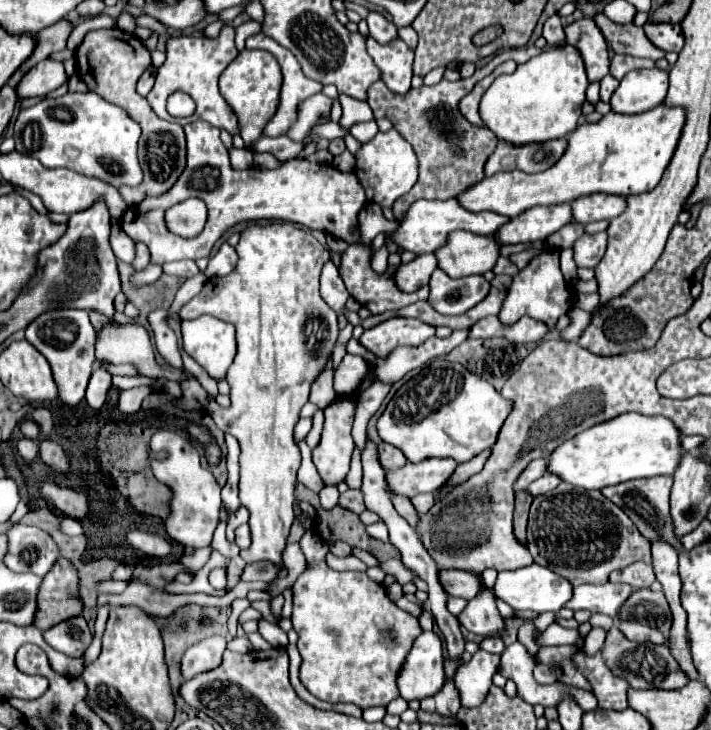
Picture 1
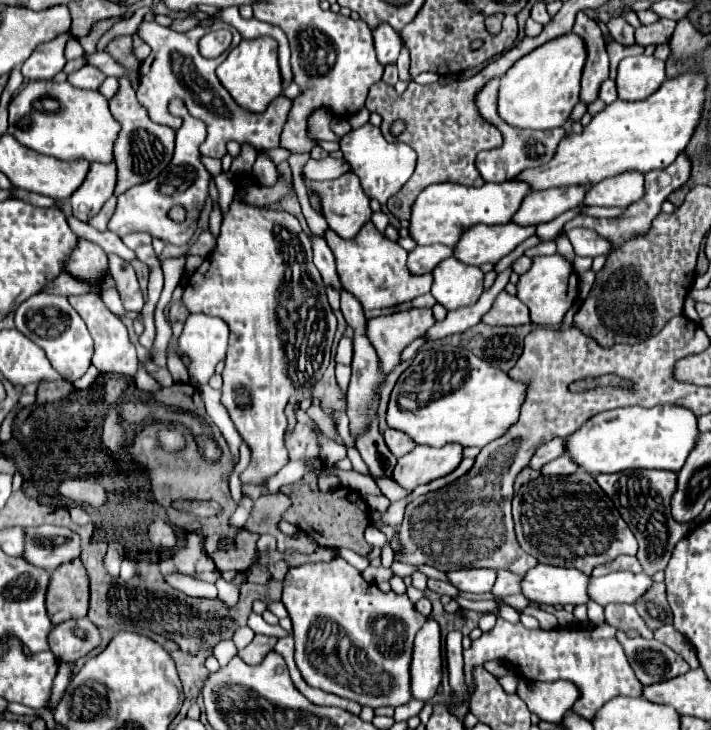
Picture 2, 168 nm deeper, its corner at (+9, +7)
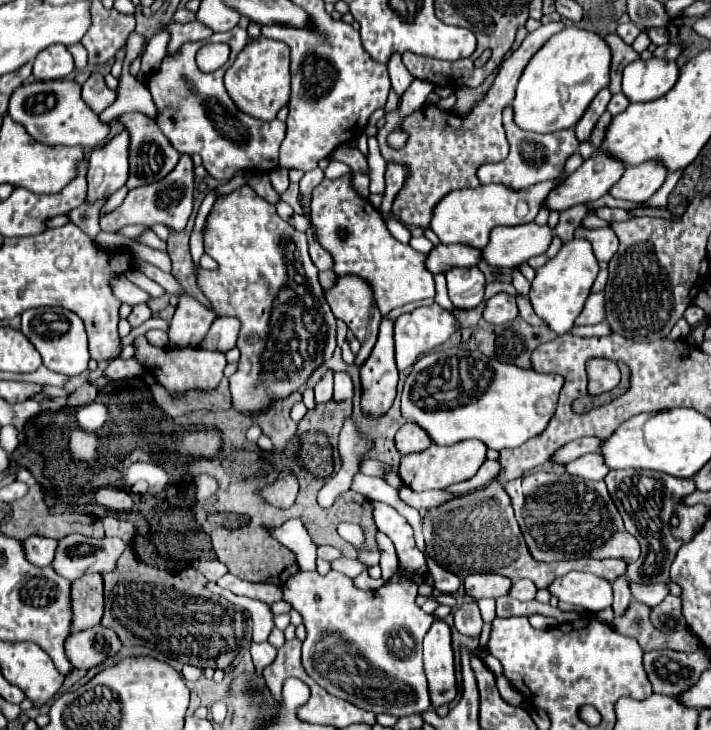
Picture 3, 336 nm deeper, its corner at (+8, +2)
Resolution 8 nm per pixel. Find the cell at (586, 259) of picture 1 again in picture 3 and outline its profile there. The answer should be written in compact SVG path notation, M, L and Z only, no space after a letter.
M577 227L575 235L585 235L585 239L591 241L595 257L599 261L609 261L615 255L617 245L619 245L617 235L611 227L601 227L601 229L591 229L591 231L587 231L583 227Z

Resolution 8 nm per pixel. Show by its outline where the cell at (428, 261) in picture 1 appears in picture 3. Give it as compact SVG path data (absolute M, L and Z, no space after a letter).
M439 245L427 255L431 273L445 273L453 267L475 267L481 263L481 251L467 245Z

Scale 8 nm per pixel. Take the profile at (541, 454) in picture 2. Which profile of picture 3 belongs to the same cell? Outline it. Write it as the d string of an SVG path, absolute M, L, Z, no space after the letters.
M581 437L581 439L575 439L573 443L567 443L565 447L557 449L553 455L553 461L569 463L569 461L573 461L585 453L599 451L601 445L603 445L603 439L599 439L599 437Z

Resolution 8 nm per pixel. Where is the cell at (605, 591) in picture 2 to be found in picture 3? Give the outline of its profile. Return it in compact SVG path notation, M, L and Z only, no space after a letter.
M631 583L631 593L635 599L641 599L641 603L655 607L669 595L669 585L667 583L651 583L651 585Z

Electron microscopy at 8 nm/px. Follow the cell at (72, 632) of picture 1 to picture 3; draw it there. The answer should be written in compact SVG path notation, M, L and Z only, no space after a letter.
M97 625L69 635L65 649L75 669L91 669L101 665L107 657L115 657L121 649L121 641L113 629Z

